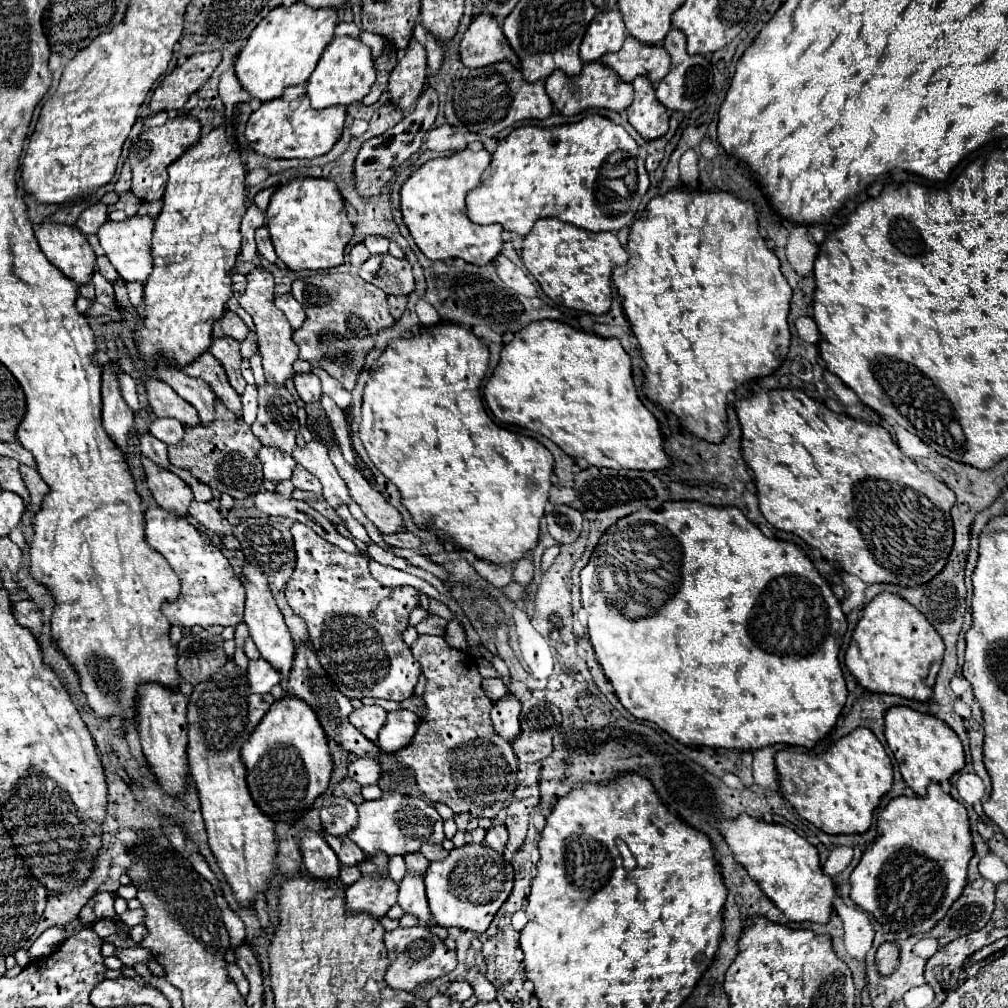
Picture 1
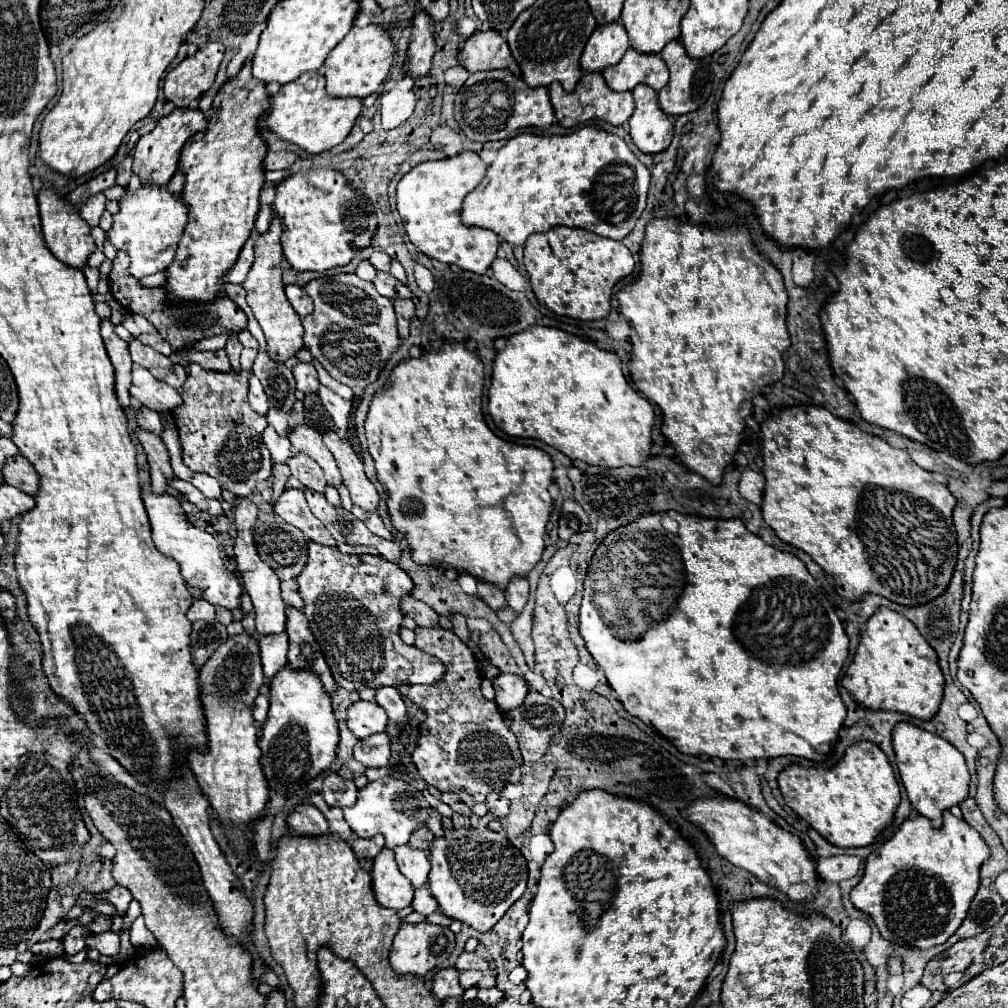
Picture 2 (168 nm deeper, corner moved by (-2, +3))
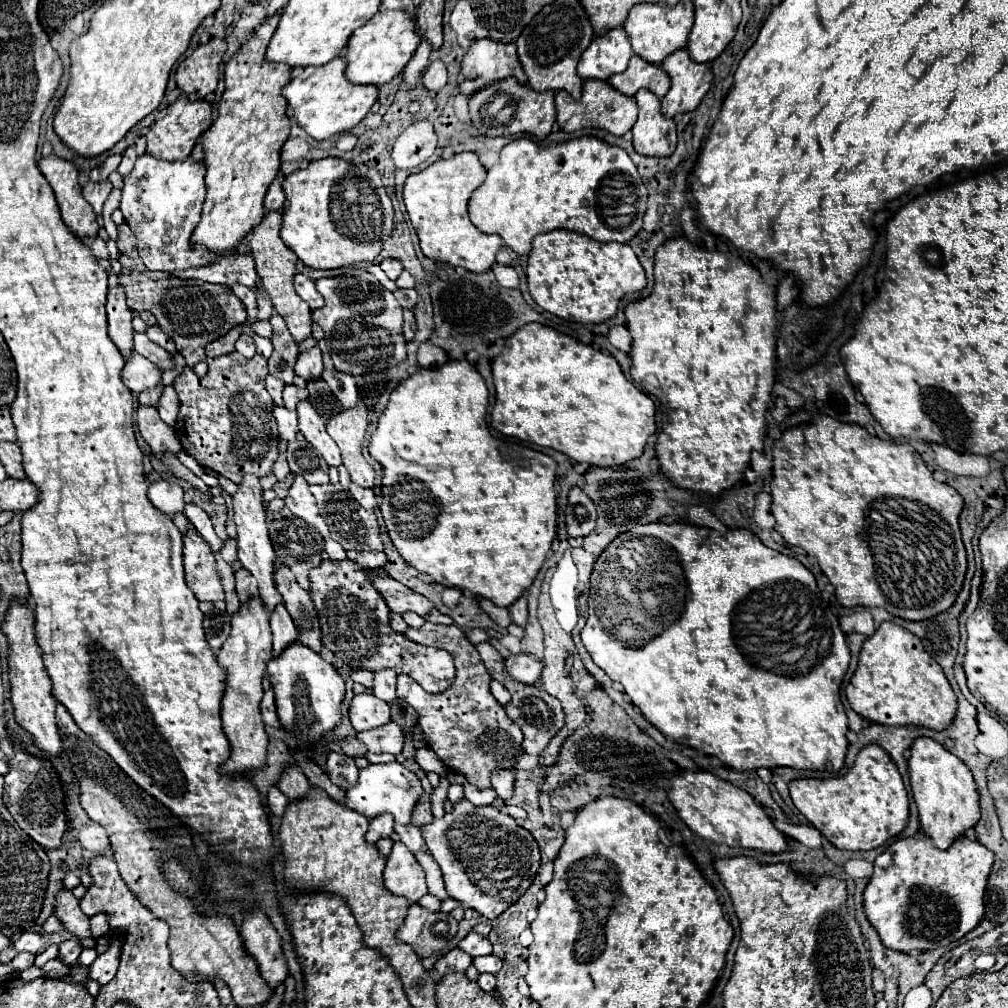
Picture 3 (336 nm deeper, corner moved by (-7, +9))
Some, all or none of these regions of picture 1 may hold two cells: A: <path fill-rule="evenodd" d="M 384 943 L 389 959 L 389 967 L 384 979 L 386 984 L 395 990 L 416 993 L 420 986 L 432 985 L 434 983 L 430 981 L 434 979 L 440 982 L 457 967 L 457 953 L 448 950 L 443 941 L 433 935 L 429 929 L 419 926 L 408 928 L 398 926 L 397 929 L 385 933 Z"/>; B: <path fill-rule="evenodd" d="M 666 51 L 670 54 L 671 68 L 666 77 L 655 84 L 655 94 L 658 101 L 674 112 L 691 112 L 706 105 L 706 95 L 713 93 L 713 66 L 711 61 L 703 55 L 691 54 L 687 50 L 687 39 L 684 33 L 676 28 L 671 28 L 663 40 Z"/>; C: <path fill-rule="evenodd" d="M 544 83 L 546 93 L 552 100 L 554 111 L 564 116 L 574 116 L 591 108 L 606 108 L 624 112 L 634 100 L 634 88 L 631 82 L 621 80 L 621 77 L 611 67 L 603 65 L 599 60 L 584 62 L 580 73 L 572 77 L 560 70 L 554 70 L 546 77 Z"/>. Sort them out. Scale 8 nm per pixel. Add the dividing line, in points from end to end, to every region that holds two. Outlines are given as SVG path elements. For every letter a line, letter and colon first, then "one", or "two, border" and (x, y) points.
A: one
B: one
C: one

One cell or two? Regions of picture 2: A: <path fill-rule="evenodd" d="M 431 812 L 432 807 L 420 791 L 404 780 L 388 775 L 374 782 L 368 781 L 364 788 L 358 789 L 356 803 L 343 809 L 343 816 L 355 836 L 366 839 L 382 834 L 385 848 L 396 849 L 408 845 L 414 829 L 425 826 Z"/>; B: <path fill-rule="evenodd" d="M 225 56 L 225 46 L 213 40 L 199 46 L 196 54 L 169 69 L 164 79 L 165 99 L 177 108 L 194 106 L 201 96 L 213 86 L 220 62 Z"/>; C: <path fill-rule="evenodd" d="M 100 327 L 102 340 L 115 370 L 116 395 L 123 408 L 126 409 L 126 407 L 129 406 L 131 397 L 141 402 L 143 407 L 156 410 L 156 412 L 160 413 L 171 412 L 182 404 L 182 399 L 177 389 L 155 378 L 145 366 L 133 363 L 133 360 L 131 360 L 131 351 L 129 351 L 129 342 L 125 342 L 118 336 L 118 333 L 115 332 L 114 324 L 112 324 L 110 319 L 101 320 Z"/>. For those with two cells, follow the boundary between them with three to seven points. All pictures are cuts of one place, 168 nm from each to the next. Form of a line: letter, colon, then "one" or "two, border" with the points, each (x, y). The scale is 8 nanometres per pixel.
A: one
B: one
C: two, border (133, 363), (128, 388), (128, 393), (131, 396)

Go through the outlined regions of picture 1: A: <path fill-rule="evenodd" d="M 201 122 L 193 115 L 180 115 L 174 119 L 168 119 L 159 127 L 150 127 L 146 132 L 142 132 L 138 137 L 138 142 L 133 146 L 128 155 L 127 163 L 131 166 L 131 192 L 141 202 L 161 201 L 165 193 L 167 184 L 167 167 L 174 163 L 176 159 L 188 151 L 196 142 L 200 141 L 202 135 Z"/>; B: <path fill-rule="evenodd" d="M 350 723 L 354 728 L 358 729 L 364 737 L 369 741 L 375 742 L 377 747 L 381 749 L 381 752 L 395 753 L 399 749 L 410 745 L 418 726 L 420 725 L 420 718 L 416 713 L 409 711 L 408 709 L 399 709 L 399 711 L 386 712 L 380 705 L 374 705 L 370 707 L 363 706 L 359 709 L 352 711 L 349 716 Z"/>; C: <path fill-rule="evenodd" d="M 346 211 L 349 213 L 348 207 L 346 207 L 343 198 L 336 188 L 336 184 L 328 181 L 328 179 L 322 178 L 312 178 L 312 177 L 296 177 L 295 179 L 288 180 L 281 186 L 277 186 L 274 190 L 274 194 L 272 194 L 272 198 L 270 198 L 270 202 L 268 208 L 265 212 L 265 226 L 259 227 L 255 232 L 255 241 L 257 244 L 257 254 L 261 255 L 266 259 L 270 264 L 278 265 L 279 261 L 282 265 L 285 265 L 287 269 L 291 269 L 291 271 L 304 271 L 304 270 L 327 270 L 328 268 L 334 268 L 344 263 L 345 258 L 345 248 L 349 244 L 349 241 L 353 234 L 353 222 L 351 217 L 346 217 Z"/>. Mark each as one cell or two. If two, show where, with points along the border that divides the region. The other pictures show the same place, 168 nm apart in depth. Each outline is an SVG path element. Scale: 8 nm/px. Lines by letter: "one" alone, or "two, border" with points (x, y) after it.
A: one
B: two, border (388, 713), (379, 729), (376, 741)
C: two, border (265, 226), (273, 250), (279, 260)

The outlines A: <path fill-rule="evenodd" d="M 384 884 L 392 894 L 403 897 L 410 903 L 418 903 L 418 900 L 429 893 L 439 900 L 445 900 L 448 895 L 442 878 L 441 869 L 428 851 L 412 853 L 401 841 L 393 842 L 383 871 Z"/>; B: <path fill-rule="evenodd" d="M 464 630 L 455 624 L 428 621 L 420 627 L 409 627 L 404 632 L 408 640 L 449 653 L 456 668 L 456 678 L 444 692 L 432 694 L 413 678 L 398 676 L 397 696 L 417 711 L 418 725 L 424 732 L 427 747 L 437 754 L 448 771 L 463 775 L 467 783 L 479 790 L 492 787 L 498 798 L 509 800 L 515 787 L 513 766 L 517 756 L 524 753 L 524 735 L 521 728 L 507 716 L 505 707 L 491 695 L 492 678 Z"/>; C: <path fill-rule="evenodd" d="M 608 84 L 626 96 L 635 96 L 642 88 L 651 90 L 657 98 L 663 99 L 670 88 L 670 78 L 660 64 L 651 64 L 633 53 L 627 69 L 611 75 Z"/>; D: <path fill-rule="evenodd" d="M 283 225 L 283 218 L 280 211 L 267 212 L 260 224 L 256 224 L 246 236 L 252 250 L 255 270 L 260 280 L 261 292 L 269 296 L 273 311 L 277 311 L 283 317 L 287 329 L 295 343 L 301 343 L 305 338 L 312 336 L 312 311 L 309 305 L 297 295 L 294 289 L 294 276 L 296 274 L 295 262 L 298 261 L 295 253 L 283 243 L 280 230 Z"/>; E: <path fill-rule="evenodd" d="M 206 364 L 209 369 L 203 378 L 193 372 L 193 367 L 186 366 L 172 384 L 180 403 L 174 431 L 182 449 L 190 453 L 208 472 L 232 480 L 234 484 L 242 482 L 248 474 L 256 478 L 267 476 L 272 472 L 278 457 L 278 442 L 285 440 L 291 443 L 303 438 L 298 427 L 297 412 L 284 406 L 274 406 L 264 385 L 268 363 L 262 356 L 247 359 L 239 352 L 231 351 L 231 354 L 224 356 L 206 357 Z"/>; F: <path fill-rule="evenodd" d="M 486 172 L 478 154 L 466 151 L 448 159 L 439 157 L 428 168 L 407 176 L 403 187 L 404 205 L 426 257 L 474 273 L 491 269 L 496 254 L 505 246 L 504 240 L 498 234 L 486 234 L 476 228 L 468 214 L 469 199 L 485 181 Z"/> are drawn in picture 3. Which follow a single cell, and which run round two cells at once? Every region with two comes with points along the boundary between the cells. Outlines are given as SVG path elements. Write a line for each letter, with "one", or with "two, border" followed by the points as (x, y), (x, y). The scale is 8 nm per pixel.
A: two, border (414, 853), (414, 858), (425, 876), (428, 892)
B: two, border (512, 769), (497, 768), (490, 776), (492, 786)
C: one
D: one
E: two, border (274, 406), (271, 412), (277, 427), (277, 436), (280, 439)
F: one

